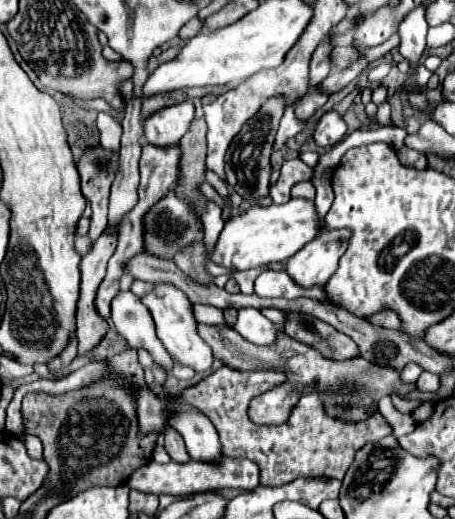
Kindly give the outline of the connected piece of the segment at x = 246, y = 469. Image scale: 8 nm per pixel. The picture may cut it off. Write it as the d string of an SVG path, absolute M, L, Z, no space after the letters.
M223 457L221 465L211 465L211 463L201 463L201 461L189 461L189 463L155 463L149 461L149 465L143 465L141 469L133 471L129 481L129 489L141 491L141 493L153 493L153 495L195 495L203 491L213 491L213 489L223 489L223 487L235 487L243 491L251 491L259 485L259 467L253 461L247 459L229 459Z

